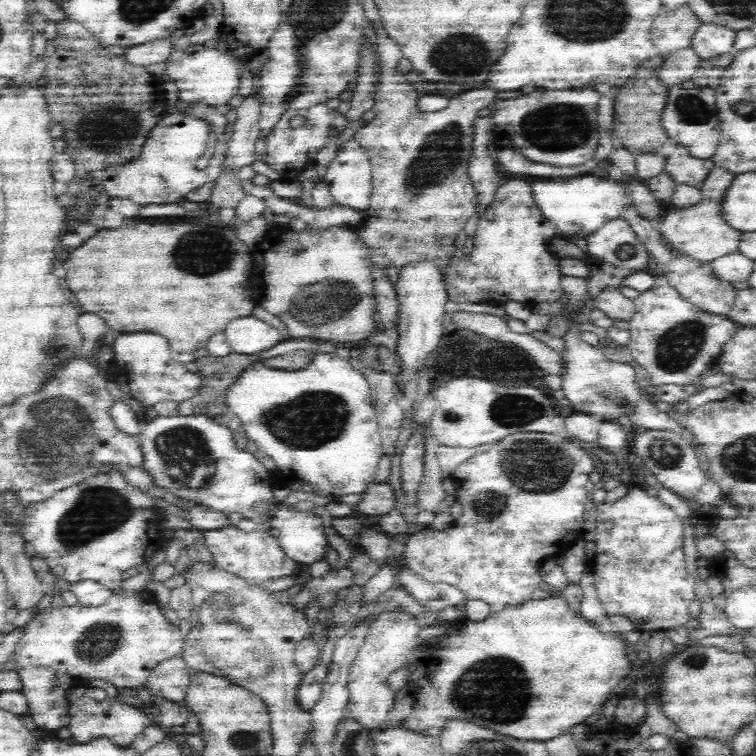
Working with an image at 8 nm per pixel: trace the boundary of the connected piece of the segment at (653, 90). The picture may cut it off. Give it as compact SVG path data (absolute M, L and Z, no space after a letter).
M658 54L640 64L636 74L618 90L618 98L614 102L614 130L616 138L622 142L622 146L632 154L654 154L662 148L662 142L666 142L666 132L660 126L660 118L666 104L666 88L659 79L659 68L663 60Z

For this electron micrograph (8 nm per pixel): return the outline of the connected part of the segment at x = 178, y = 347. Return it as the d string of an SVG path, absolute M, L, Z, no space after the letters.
M136 222L136 224L130 224L130 226L122 226L122 228L116 228L116 230L100 230L96 236L92 236L90 240L86 240L82 246L78 246L66 260L66 270L68 270L68 288L74 292L78 304L80 304L80 310L82 312L88 312L88 314L96 314L100 318L106 320L106 324L114 330L120 330L122 334L130 334L130 332L154 332L154 334L160 334L160 336L166 336L166 340L170 342L170 350L173 353L184 354L184 352L194 352L198 348L204 348L207 346L206 340L212 336L212 334L218 334L218 332L224 332L226 324L229 324L232 320L239 317L251 316L253 302L251 302L254 295L254 287L251 285L249 275L255 273L255 266L252 264L253 256L249 251L245 243L240 241L236 237L237 233L234 232L231 225L224 225L219 222L215 222L211 226L192 223L186 224L146 224L146 222Z

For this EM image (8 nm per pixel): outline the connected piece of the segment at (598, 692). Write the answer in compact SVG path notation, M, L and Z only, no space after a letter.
M549 597L545 599L529 600L524 604L517 607L508 607L504 612L492 614L488 620L484 622L474 622L474 620L466 619L466 626L460 628L458 632L449 632L445 642L438 642L432 644L423 641L412 649L411 655L407 658L404 668L408 668L408 681L405 684L410 688L412 698L414 699L414 706L412 712L404 718L400 724L405 729L422 734L423 736L439 737L444 732L445 726L450 721L464 721L478 725L479 727L486 727L492 732L498 732L502 736L512 736L516 740L534 740L534 742L546 743L552 738L562 736L566 732L570 732L574 728L574 724L580 724L584 720L588 720L594 712L600 709L600 704L604 700L612 697L612 690L618 685L632 670L632 662L626 658L626 645L627 642L618 637L607 637L605 632L598 630L594 625L586 619L582 620L568 609L568 603L563 597Z

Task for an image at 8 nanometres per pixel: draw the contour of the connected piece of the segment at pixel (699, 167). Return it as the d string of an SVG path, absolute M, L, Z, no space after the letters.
M676 146L672 150L672 154L666 157L664 173L670 175L676 185L690 184L690 186L696 186L699 189L706 189L700 188L700 186L706 180L710 168L714 165L712 159L700 160L694 158L686 152L686 148Z

